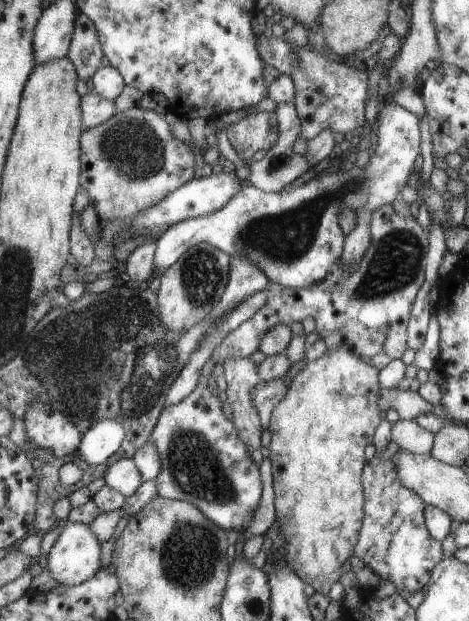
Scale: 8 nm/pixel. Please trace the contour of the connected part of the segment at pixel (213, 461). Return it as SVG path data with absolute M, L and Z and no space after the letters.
M196 385L179 404L165 406L148 442L155 446L161 462L154 479L158 496L189 502L223 530L245 531L261 494L257 464L249 458L237 428L223 416L221 402L207 386Z

